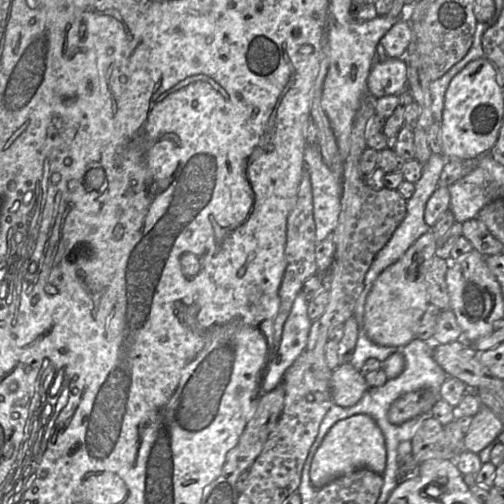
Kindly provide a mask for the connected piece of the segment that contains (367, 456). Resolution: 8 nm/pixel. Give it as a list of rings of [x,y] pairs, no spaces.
[[[357,414],[334,424],[318,447],[310,467],[310,479],[316,489],[327,485],[333,479],[367,468],[383,476],[386,469],[386,446],[381,429],[373,418]]]

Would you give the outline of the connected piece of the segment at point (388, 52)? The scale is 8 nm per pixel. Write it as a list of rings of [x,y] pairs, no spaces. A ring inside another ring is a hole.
[[[400,19],[380,39],[376,47],[376,61],[403,58],[412,41],[412,28],[409,21]]]

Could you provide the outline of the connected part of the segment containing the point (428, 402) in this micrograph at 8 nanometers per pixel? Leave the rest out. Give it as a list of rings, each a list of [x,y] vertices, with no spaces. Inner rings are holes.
[[[430,389],[408,392],[391,404],[387,414],[388,420],[394,425],[400,425],[413,418],[425,417],[440,398],[440,393]]]

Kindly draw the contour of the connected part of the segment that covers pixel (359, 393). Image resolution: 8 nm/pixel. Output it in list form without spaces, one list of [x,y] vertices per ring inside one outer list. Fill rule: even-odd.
[[[347,362],[332,371],[330,388],[336,405],[350,407],[362,398],[369,387],[360,371]]]

